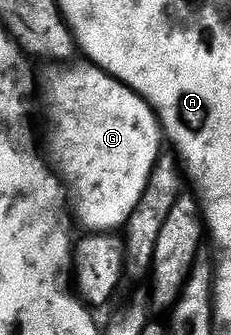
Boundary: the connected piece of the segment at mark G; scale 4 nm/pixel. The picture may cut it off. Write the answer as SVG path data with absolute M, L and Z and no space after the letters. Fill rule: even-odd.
M93 65L74 66L67 66L62 79L56 80L50 87L54 115L58 118L54 123L54 153L58 157L57 166L60 169L62 166L67 175L65 178L78 183L78 215L87 227L85 230L90 233L110 233L125 228L136 205L140 205L140 197L144 197L152 169L163 150L164 132L154 110L130 87L125 87L107 71Z

